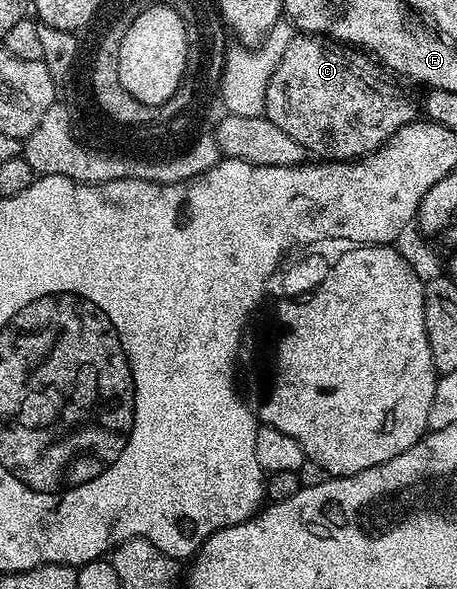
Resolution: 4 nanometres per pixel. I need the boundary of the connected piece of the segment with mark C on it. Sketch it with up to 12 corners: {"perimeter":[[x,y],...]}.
{"perimeter":[[292,36],[265,116],[353,161],[417,117],[368,54]]}

